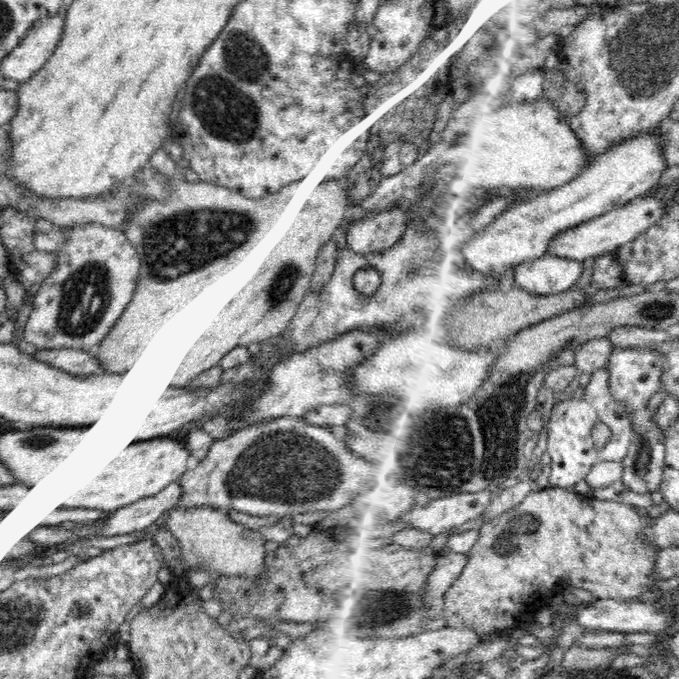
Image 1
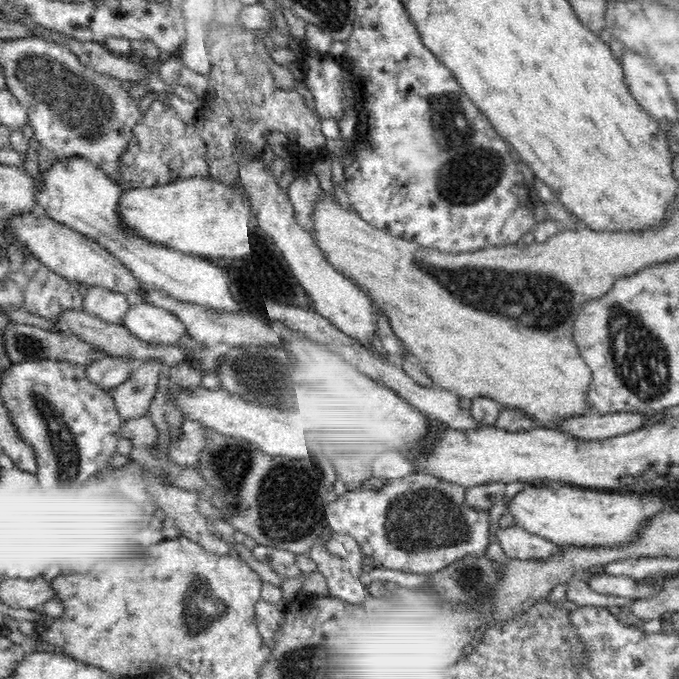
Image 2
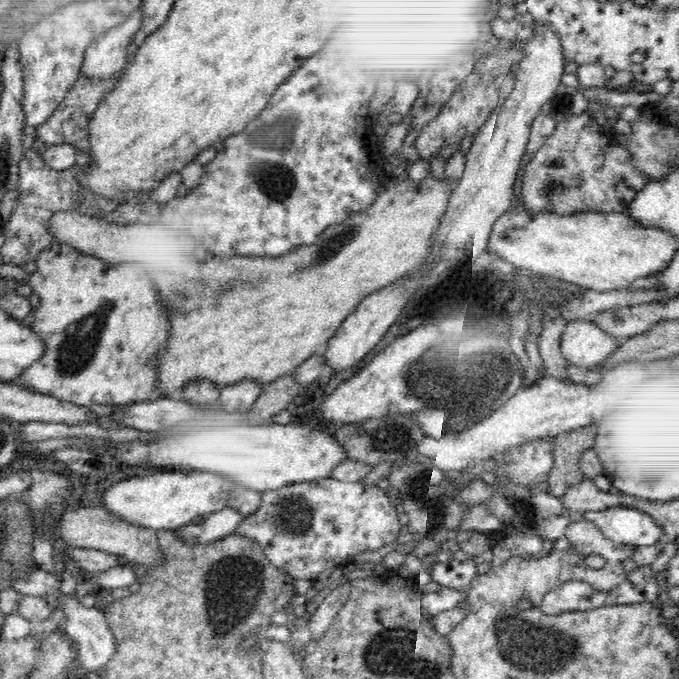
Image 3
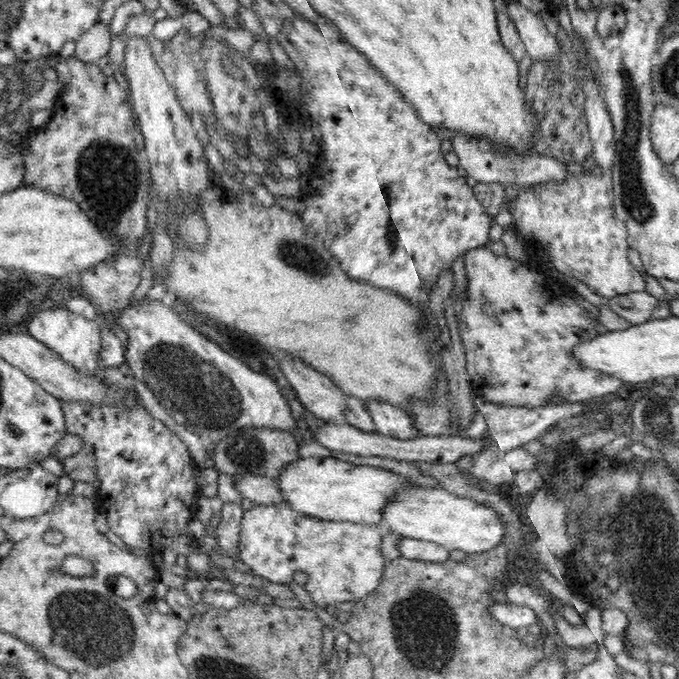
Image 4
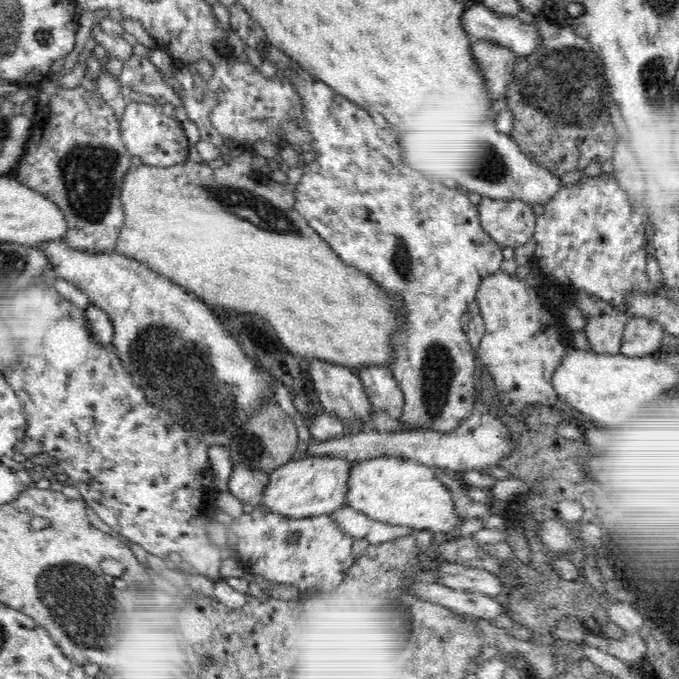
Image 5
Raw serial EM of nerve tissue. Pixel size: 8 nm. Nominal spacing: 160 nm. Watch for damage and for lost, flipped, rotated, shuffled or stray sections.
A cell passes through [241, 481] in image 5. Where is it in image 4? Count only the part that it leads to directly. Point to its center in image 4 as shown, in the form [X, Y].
[259, 489]

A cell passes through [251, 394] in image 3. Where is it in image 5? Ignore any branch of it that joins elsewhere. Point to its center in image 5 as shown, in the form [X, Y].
[384, 394]

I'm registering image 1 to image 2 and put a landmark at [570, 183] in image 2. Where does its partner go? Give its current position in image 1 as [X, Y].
[139, 125]

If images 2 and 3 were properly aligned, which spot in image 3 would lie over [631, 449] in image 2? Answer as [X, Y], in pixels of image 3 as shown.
[80, 434]

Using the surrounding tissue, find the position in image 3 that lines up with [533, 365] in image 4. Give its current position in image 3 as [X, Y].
[115, 361]

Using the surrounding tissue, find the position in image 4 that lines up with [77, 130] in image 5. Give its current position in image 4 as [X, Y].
[87, 123]

